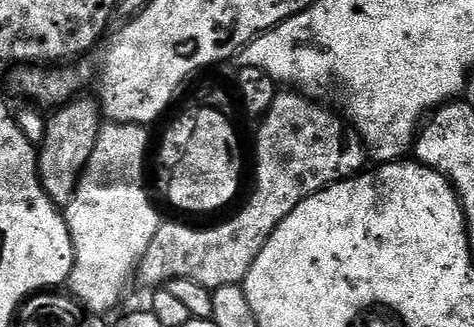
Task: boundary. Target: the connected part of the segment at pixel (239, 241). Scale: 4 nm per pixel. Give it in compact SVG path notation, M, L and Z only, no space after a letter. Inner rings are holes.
M277 92L268 112L258 121L256 190L252 198L233 221L224 221L217 229L161 224L154 239L150 239L150 247L146 247L146 255L142 255L138 281L151 287L164 287L170 281L190 279L190 283L202 283L202 287L210 290L241 284L278 223L282 223L302 199L336 181L357 176L365 168L364 142L337 113L303 92Z

